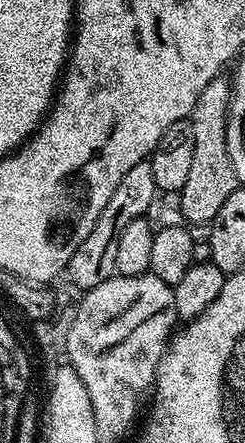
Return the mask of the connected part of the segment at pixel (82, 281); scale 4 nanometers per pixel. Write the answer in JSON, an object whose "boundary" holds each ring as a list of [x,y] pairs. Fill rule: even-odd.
{"boundary":[[[148,161],[135,165],[127,172],[127,177],[115,185],[115,193],[111,193],[111,201],[99,213],[99,221],[87,233],[87,237],[75,249],[67,268],[67,276],[75,286],[81,287],[82,292],[91,290],[95,285],[107,281],[115,273],[115,253],[119,246],[119,237],[131,221],[142,218],[145,210],[153,203],[153,198],[158,198],[159,192],[155,185],[155,177],[151,177],[151,165]]]}

